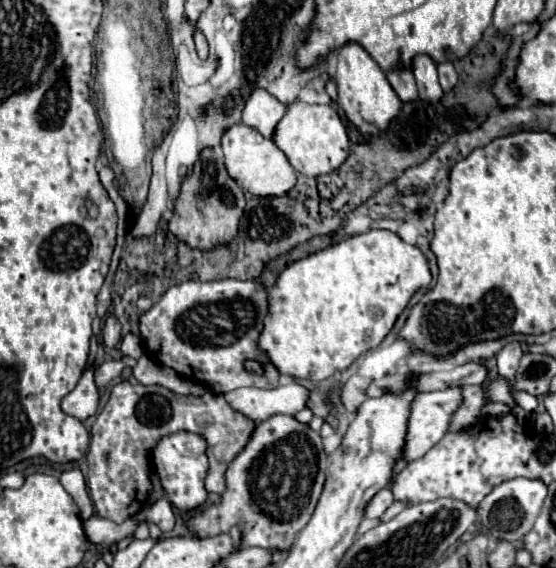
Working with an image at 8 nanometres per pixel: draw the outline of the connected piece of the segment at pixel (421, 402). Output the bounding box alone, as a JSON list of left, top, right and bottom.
[404,387,462,461]

